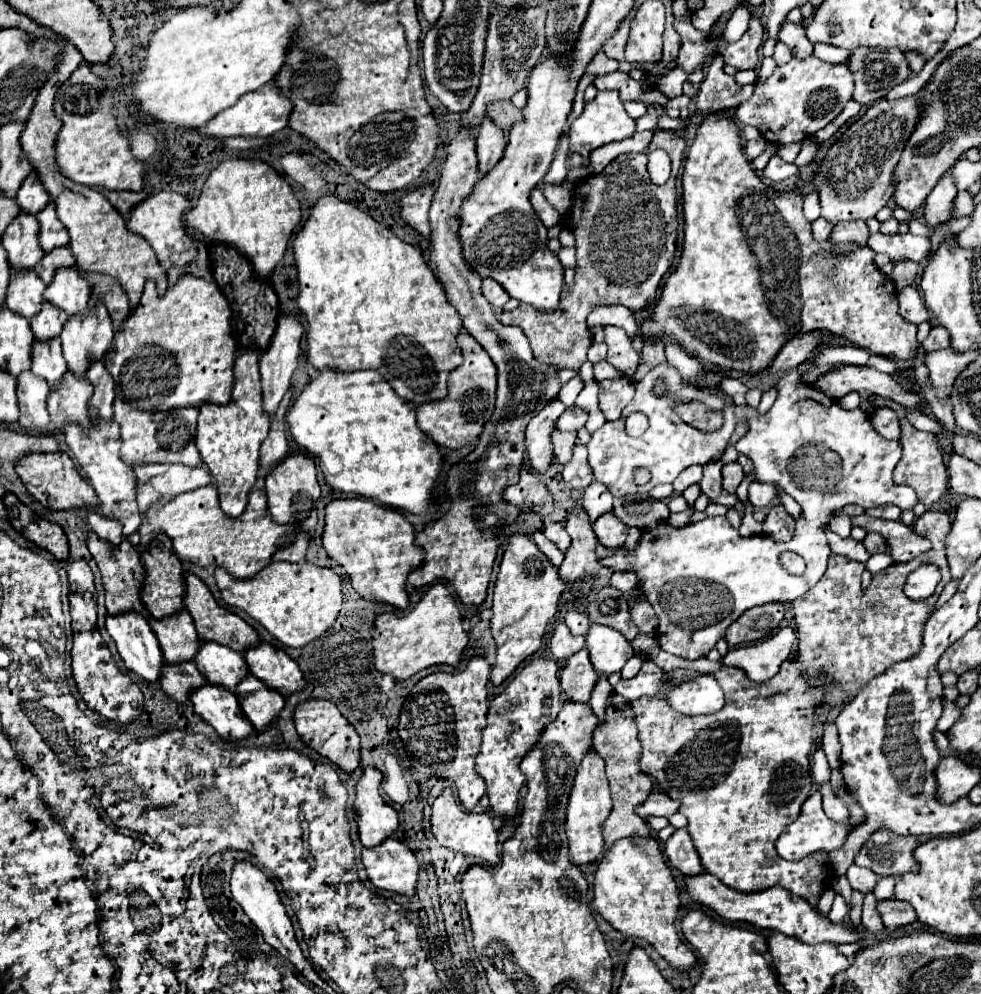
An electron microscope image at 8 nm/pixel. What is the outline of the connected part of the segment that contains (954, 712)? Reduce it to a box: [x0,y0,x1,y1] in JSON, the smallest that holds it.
[938,702,960,732]

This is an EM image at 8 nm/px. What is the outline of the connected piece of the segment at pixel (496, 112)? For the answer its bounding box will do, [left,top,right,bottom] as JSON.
[488,100,522,130]

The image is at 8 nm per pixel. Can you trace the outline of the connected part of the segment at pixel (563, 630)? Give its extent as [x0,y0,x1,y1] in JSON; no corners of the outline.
[550,622,586,660]

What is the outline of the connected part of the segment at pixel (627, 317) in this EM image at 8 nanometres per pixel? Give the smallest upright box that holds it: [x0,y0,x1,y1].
[590,306,638,338]

